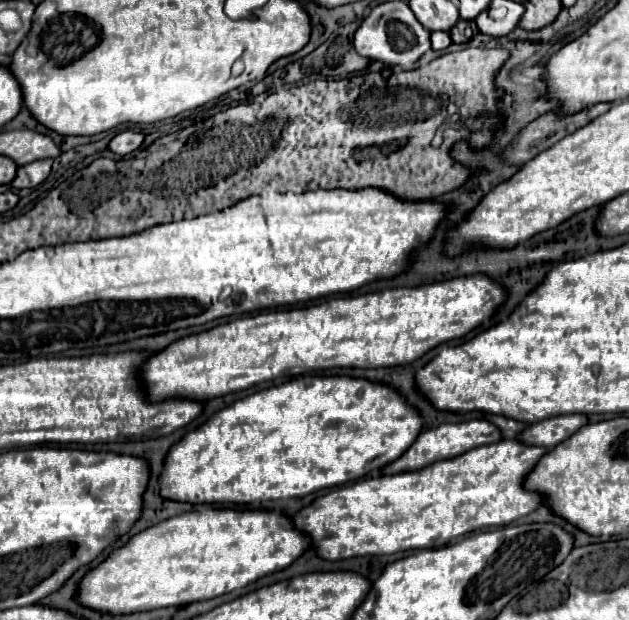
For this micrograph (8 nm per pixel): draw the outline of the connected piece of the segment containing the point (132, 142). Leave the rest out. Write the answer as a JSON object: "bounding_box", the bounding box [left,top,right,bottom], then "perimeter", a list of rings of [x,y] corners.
{"bounding_box":[108,130,144,156],"perimeter":[[[126,130],[126,132],[116,134],[116,136],[110,140],[110,146],[108,146],[108,148],[110,148],[112,152],[116,152],[116,154],[126,156],[126,154],[138,150],[142,142],[144,142],[144,134],[138,134],[138,132],[130,132],[130,130]]]}

